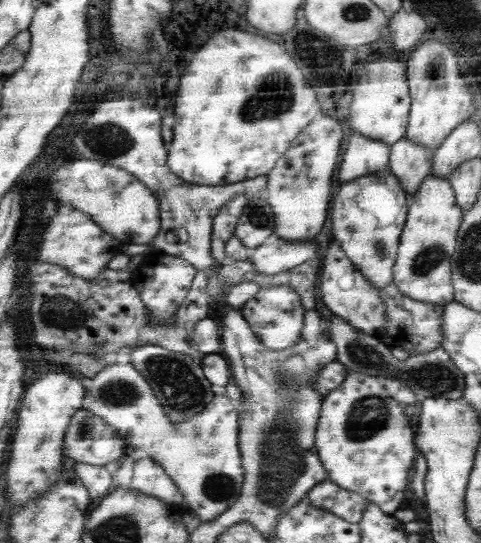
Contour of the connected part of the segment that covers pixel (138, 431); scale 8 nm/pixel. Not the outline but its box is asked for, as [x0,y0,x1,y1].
[84,362,245,524]

